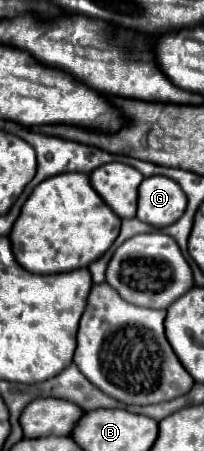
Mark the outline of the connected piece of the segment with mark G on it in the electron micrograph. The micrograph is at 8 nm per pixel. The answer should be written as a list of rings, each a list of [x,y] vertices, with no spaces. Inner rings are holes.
[[[149,176],[139,186],[137,218],[157,228],[169,226],[185,212],[185,196],[167,176]]]

